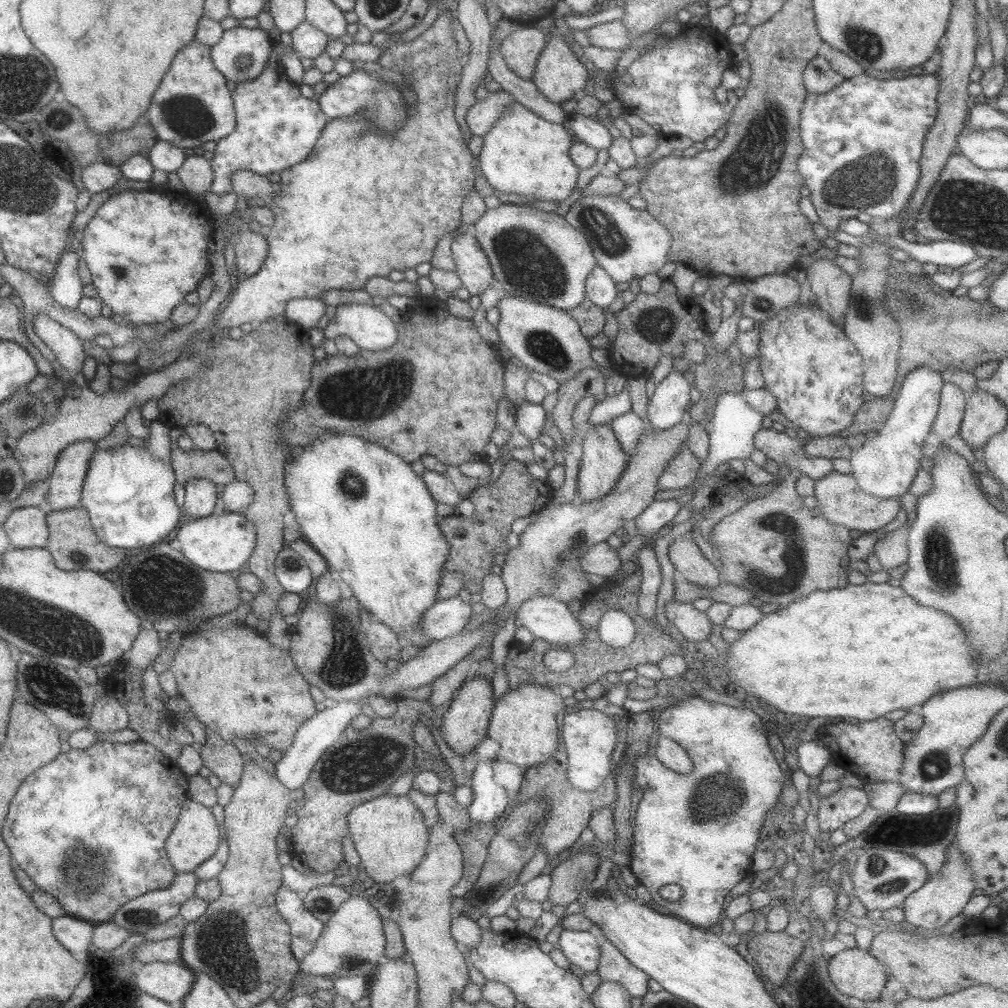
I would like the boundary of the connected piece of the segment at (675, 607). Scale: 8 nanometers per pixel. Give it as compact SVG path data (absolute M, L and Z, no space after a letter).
M673 600L666 605L666 615L668 621L670 621L674 626L682 633L687 641L694 641L696 643L701 641L706 641L710 638L712 634L712 622L705 612L699 612L690 603L678 603Z

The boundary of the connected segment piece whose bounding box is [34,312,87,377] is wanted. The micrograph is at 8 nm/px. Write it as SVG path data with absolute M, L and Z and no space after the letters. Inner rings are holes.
M44 312L34 314L34 331L73 377L81 376L87 358L81 338Z

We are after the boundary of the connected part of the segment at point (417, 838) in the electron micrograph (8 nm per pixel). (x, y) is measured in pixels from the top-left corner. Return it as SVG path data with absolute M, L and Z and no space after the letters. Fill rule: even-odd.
M386 793L363 802L347 814L347 826L349 835L353 839L353 844L361 858L361 864L364 864L366 870L363 876L367 881L374 882L374 884L386 883L389 885L394 880L402 883L425 860L429 850L428 825L425 823L422 811L408 795Z

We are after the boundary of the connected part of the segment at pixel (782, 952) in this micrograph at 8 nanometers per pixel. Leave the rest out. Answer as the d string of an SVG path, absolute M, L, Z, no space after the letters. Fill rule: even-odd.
M764 931L751 937L747 944L748 952L760 966L760 970L765 978L782 986L785 977L792 970L794 962L802 954L804 948L803 941L790 936L784 931Z

